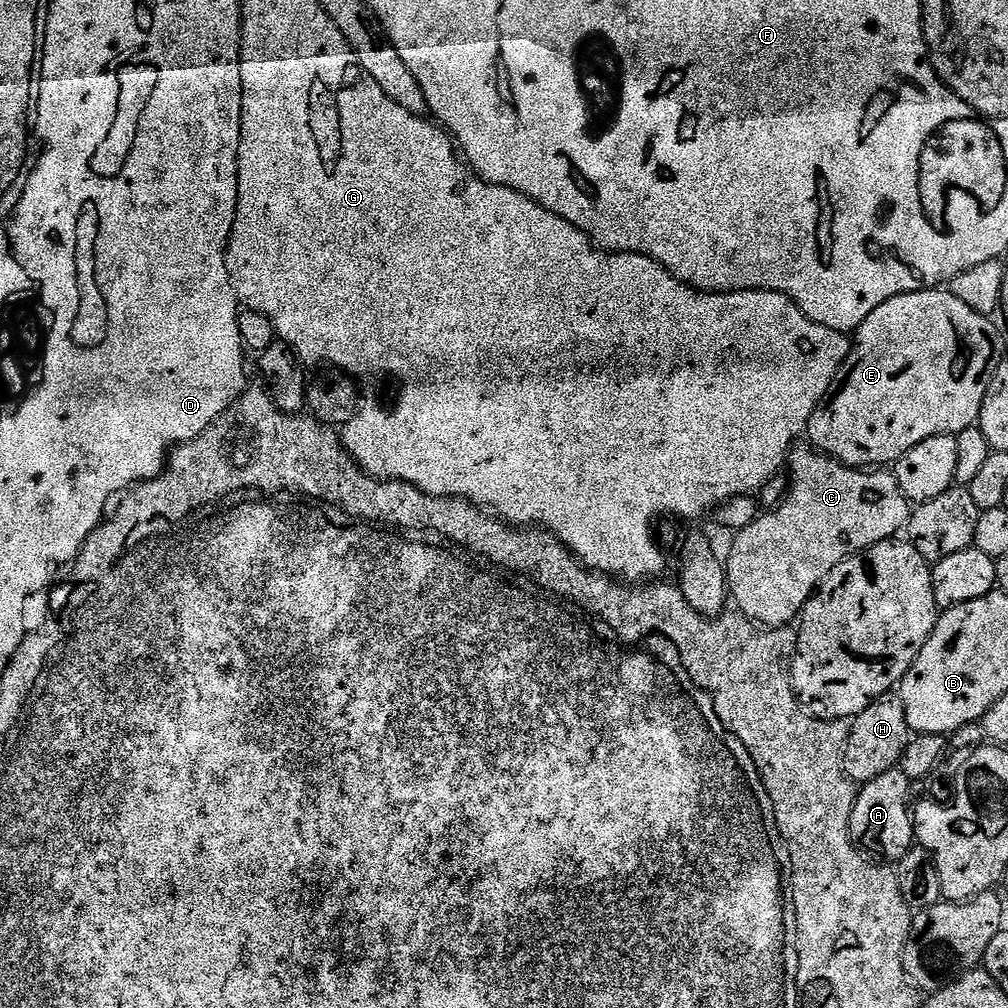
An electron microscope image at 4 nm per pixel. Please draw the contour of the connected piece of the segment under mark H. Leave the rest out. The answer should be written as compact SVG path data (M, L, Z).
M899 691L882 694L882 698L870 702L870 706L866 706L866 710L862 710L862 714L858 714L851 721L848 741L844 743L844 772L857 785L868 784L872 779L899 765L909 741L906 706L902 706Z

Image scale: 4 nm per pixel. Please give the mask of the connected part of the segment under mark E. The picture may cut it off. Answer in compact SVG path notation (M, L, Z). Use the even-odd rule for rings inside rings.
M927 288L924 292L907 292L882 302L882 306L878 306L878 310L874 310L874 314L870 314L870 318L866 318L866 322L862 322L862 326L856 329L852 349L846 362L838 370L832 389L825 394L824 401L816 407L810 418L806 436L807 439L812 439L809 440L811 447L831 456L833 460L839 460L841 464L847 464L850 468L892 466L898 458L902 458L902 454L906 454L906 450L914 450L914 446L918 446L918 442L926 442L926 438L955 436L957 432L973 427L980 418L982 398L986 398L986 386L990 386L990 378L994 378L994 370L998 370L998 366L1006 360L1004 340L992 323L989 317L970 310L966 302L954 298L950 290Z

